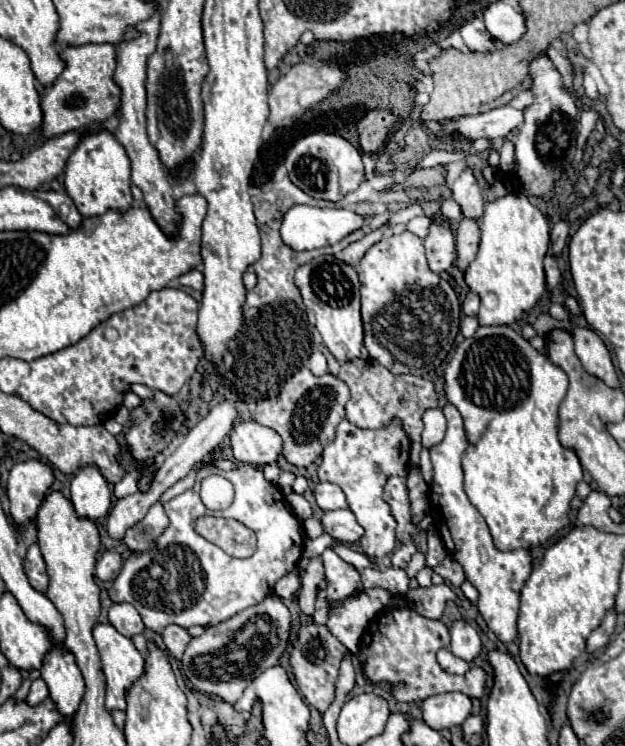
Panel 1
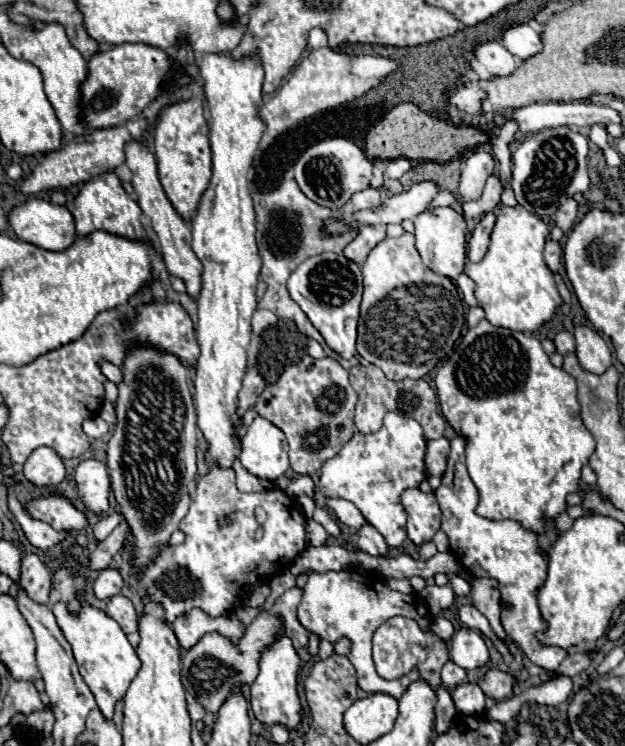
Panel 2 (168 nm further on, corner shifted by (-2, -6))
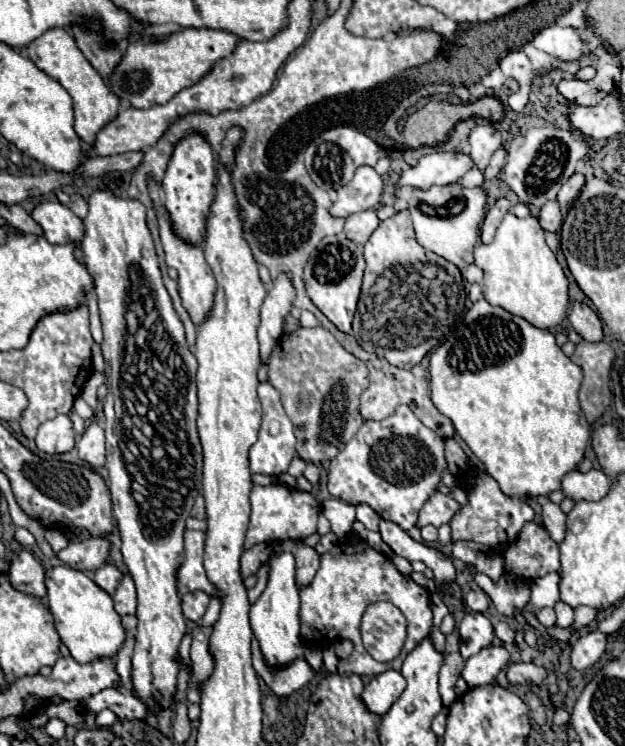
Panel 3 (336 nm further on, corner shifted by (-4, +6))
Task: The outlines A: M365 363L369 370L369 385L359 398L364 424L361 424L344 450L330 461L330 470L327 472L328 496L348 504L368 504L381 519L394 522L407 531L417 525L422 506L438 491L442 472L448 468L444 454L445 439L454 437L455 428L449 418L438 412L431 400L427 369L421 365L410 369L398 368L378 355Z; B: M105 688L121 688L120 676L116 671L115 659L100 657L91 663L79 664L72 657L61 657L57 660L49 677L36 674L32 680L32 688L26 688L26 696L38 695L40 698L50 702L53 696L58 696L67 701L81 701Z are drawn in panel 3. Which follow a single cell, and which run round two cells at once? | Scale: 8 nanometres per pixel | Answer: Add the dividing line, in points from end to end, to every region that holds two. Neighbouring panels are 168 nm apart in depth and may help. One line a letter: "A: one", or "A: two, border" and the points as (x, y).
A: two, border (364, 421), (366, 419), (382, 419), (404, 404), (423, 423), (445, 438)
B: one

